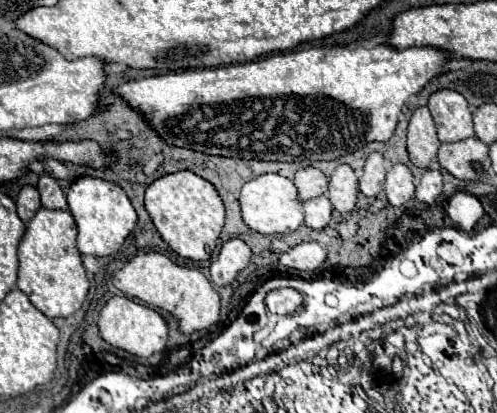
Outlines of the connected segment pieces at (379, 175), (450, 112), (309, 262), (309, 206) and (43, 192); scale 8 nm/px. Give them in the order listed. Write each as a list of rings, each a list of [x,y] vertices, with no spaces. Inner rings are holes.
[[[371,153],[365,161],[363,173],[359,177],[359,191],[365,197],[375,197],[381,189],[383,189],[383,181],[385,181],[385,159],[381,153]]]
[[[441,89],[429,97],[429,111],[433,115],[437,137],[441,143],[455,143],[473,137],[471,109],[465,97],[457,91]]]
[[[299,243],[291,247],[287,253],[279,257],[281,265],[299,269],[299,271],[313,271],[317,269],[327,257],[327,249],[319,243]]]
[[[325,195],[311,199],[311,201],[305,201],[303,207],[305,207],[305,225],[309,229],[323,229],[329,225],[331,203]]]
[[[41,175],[37,191],[41,195],[41,205],[45,209],[67,209],[67,199],[59,187],[59,183],[51,175]]]

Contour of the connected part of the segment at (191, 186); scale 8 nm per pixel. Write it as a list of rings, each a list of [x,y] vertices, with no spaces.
[[[179,171],[153,181],[145,191],[145,209],[153,219],[161,239],[179,257],[207,261],[215,251],[225,221],[225,207],[217,195],[217,189],[211,183],[205,183],[205,179],[199,175],[193,175],[191,171]]]

